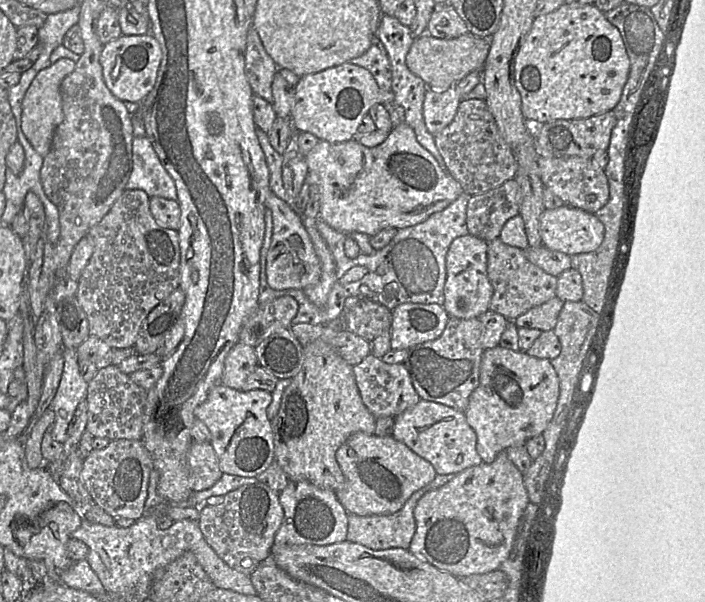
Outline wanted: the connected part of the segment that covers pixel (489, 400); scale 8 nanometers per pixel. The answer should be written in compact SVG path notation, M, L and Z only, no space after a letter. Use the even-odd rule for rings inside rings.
M497 346L493 349L485 350L482 355L479 385L471 393L469 397L468 407L466 411L464 412L468 424L473 428L473 430L475 431L477 435L476 450L482 459L482 463L487 463L487 464L492 463L501 452L504 452L508 448L512 448L516 446L523 446L530 438L542 434L553 418L554 412L557 407L558 398L559 398L559 379L550 360L535 358L535 357L529 356L524 351L513 351L513 350L509 350L500 346Z

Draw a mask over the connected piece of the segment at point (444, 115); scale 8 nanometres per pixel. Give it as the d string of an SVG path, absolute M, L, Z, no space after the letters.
M455 86L438 92L428 88L423 102L423 117L428 131L435 136L454 119L462 96Z

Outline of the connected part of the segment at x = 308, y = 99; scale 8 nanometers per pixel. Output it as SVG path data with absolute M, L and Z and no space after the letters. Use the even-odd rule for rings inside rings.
M347 62L301 77L295 87L290 119L299 132L309 132L320 141L343 143L355 139L362 119L373 106L379 104L379 97L380 88L372 74Z

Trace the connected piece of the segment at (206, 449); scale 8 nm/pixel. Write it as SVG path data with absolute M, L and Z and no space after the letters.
M192 442L187 451L189 482L192 491L202 491L213 486L222 472L210 442Z

